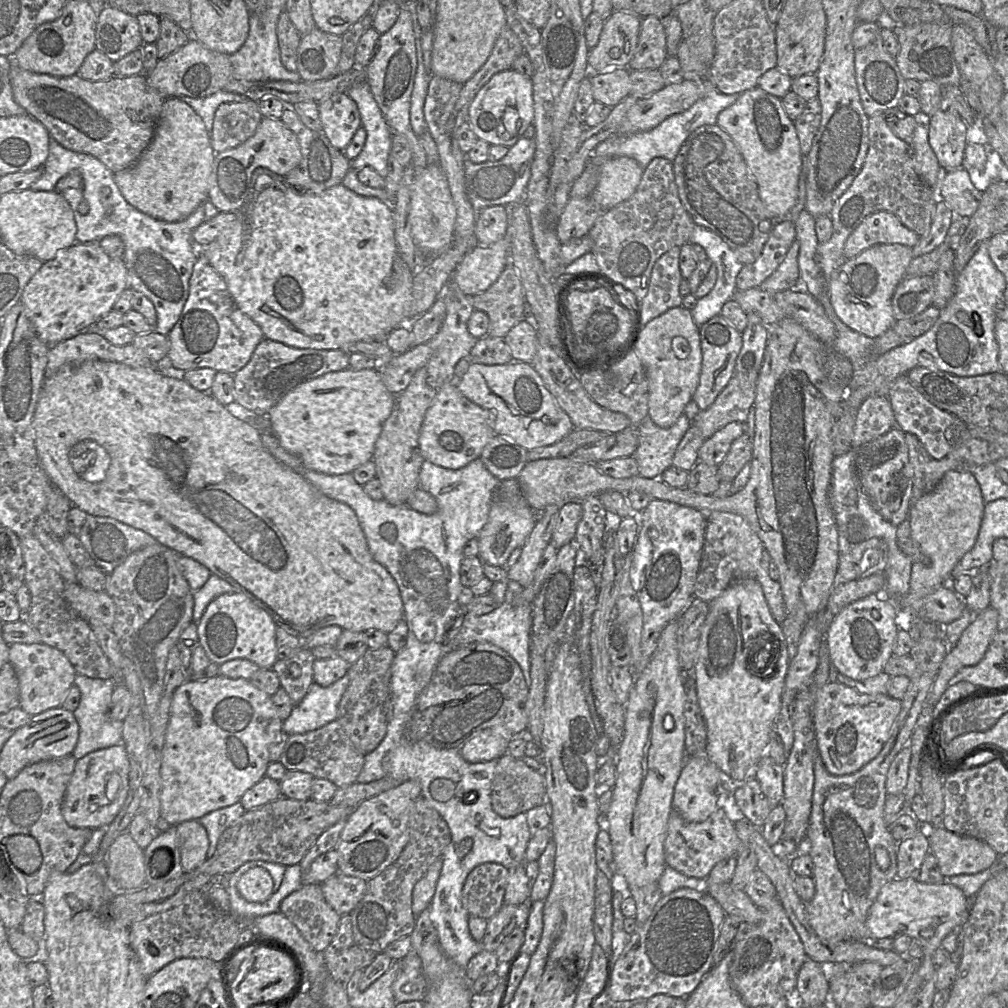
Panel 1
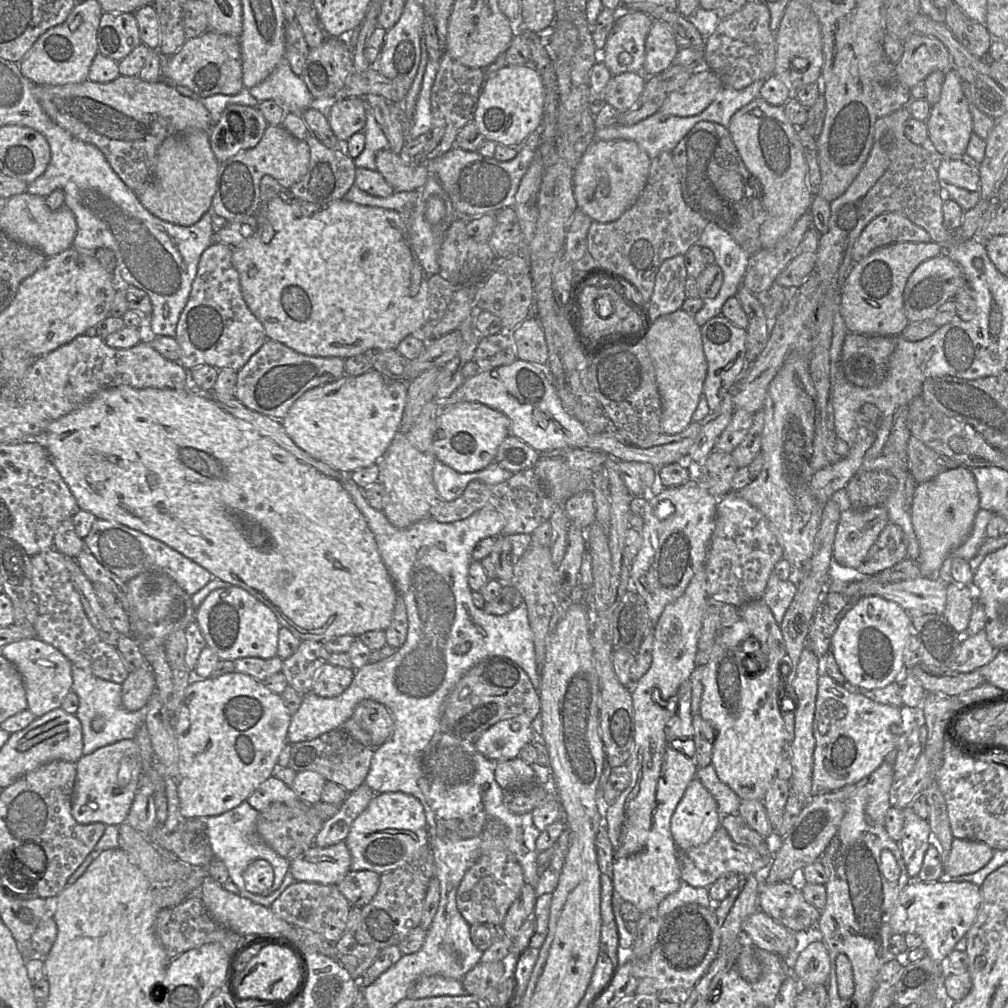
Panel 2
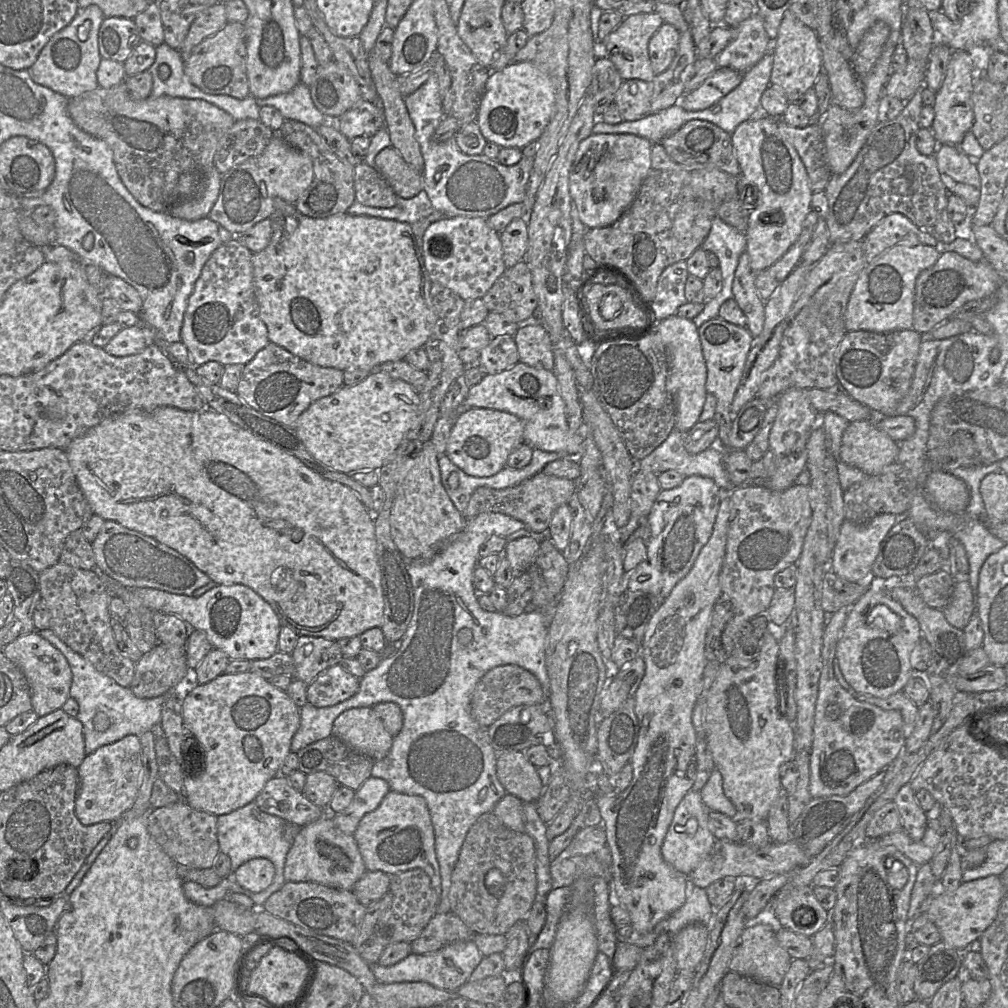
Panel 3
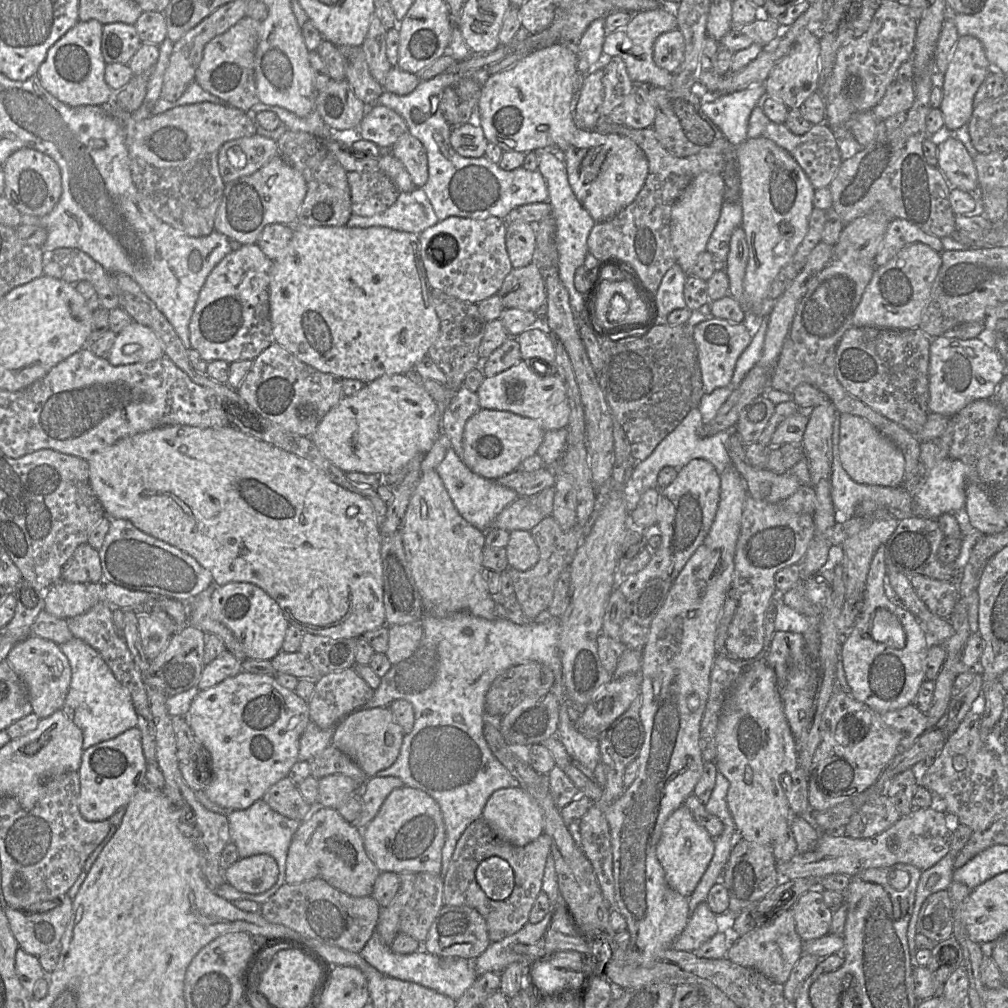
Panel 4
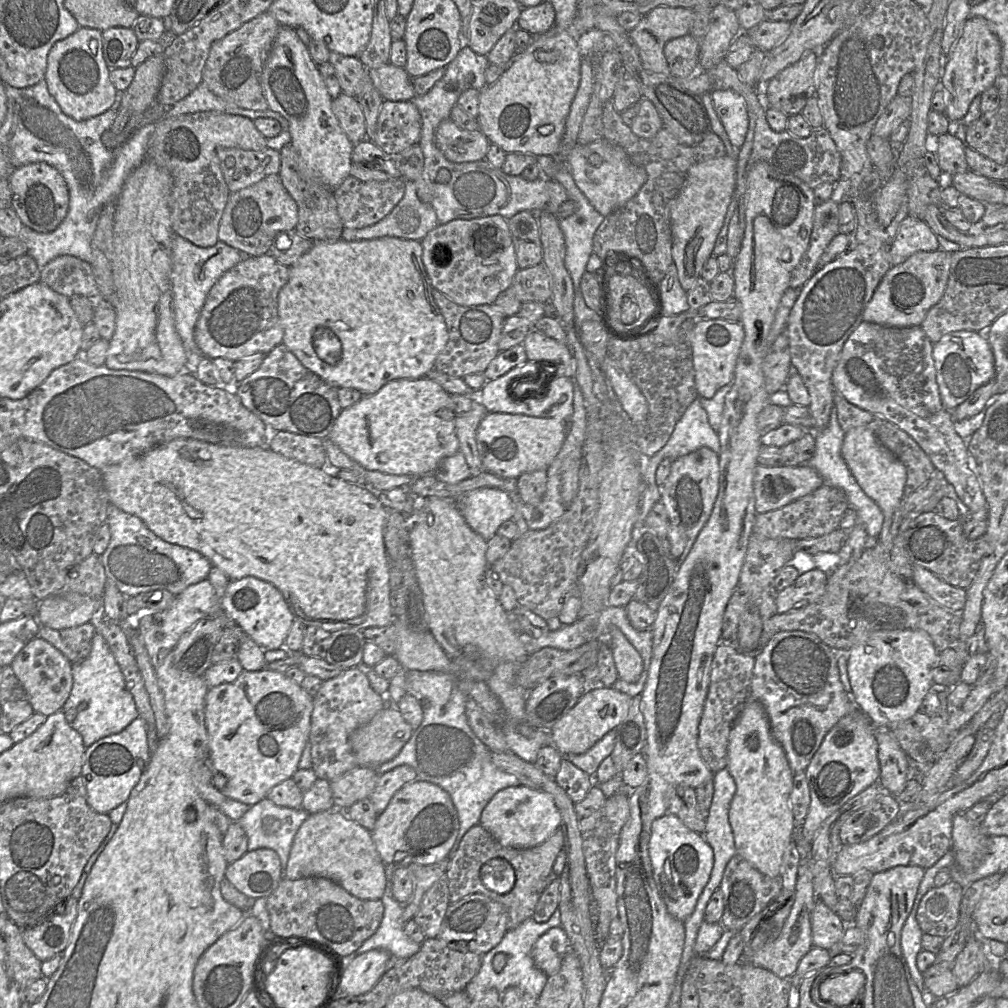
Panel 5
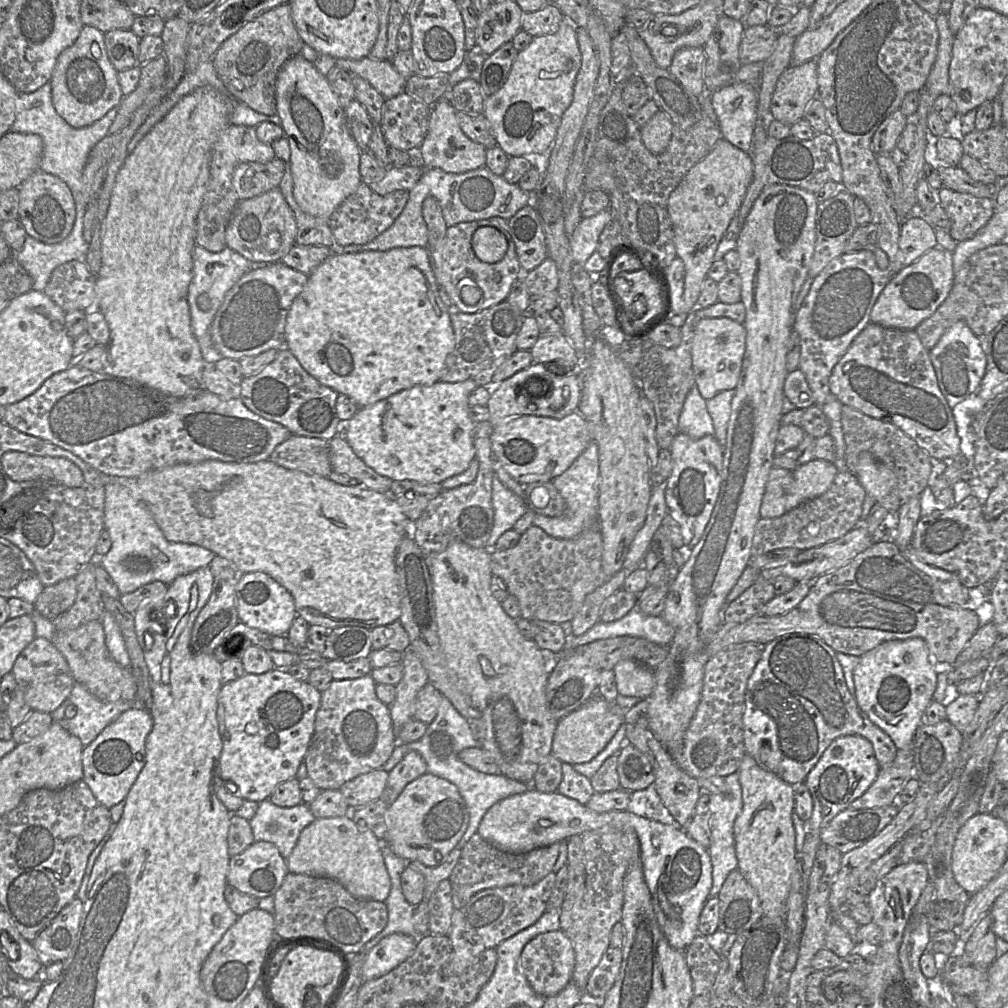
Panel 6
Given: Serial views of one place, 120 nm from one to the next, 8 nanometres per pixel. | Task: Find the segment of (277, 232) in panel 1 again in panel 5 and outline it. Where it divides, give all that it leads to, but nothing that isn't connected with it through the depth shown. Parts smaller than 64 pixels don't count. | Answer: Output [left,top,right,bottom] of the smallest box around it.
[278,237,448,395]

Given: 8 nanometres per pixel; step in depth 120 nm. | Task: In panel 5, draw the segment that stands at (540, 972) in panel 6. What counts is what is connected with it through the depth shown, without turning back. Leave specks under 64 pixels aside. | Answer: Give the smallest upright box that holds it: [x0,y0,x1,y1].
[531,927,570,977]

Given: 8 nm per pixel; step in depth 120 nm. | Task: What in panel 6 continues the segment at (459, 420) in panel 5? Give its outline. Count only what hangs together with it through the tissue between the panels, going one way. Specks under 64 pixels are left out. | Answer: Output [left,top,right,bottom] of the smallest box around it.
[408,420,494,556]

